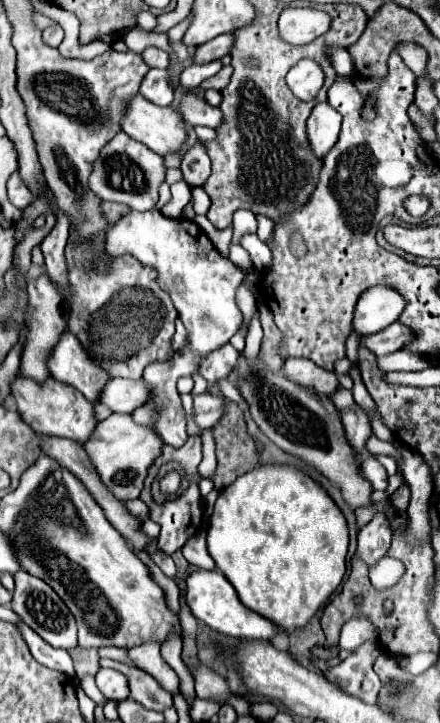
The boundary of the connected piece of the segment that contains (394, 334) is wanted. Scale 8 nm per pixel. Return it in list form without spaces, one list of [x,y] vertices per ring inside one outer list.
[[[393,322],[391,326],[387,326],[385,330],[371,334],[371,336],[361,336],[359,344],[365,346],[367,350],[371,350],[375,356],[383,356],[383,354],[391,354],[401,350],[407,342],[411,342],[411,334],[407,330],[407,326],[399,326],[397,322]]]

